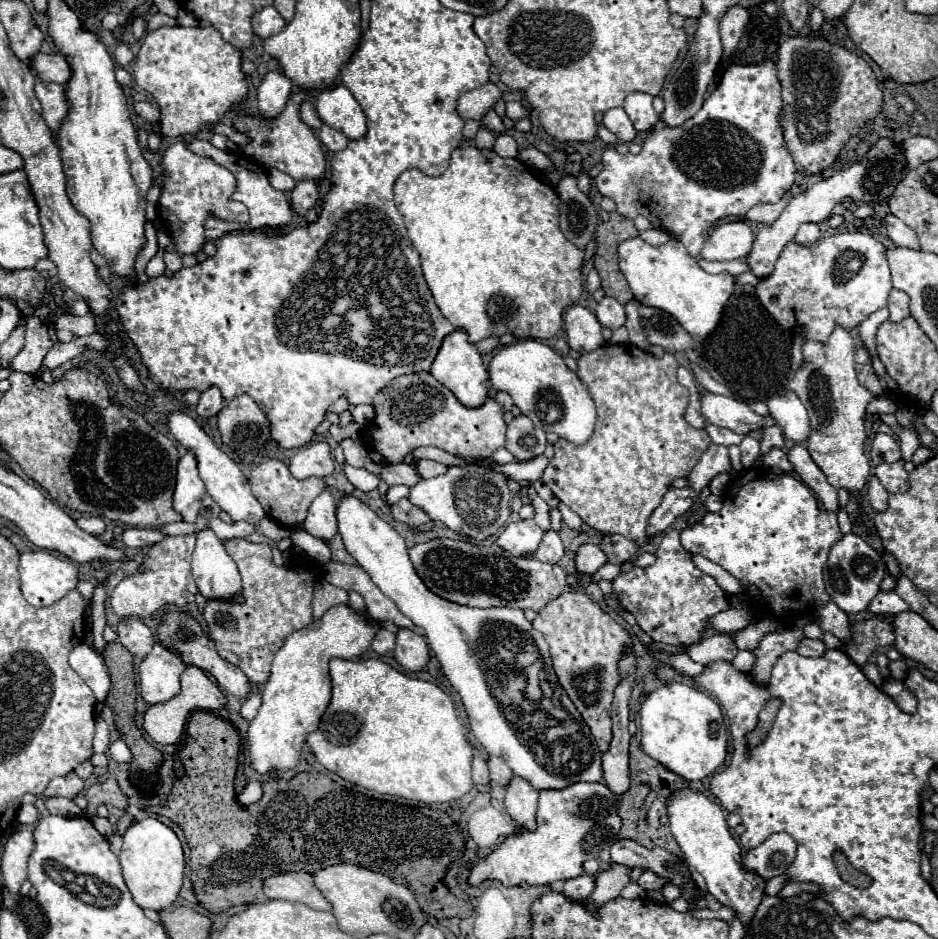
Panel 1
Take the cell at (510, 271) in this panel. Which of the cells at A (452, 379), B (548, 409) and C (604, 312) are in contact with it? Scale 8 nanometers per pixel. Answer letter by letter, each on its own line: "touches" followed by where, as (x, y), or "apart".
A: touches (467, 335)
B: touches (531, 339)
C: apart

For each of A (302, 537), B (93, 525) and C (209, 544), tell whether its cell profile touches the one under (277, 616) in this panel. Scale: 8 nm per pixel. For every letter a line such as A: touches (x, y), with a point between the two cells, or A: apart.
A: touches (315, 563)
B: apart
C: touches (238, 574)

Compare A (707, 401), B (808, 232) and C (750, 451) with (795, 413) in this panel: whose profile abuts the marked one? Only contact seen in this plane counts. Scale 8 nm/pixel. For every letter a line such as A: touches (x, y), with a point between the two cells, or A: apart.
A: touches (773, 419)
B: apart
C: apart

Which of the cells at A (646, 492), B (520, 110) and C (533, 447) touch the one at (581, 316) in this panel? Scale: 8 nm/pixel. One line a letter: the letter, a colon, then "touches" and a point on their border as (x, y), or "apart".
A: touches (593, 349)
B: apart
C: apart

